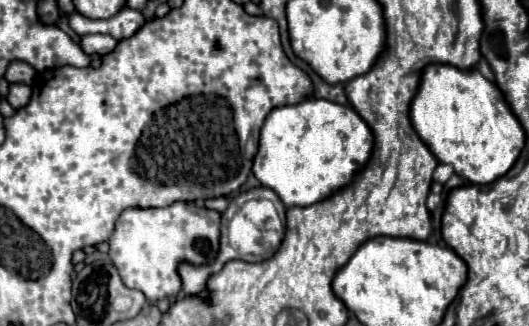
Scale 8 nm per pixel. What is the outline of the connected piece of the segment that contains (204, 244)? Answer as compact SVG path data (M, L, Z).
M202 200L174 202L164 208L126 208L108 238L108 256L128 288L140 290L148 300L156 302L180 292L180 276L176 266L182 260L194 264L210 264L218 252L220 212L212 212Z

